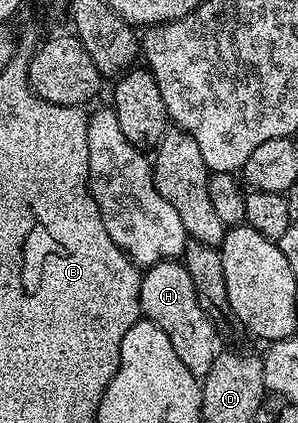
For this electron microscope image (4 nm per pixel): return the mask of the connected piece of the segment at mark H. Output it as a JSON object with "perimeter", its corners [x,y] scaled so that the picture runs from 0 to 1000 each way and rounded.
{"perimeter":[[[557,617],[527,622],[517,631],[483,634],[473,655],[473,742],[503,754],[574,806],[601,853],[641,872],[641,882],[681,891],[708,872],[721,853],[735,813],[728,813],[732,766],[695,749],[695,740],[668,723],[654,702],[654,674],[641,645],[628,645],[617,619]]]}

